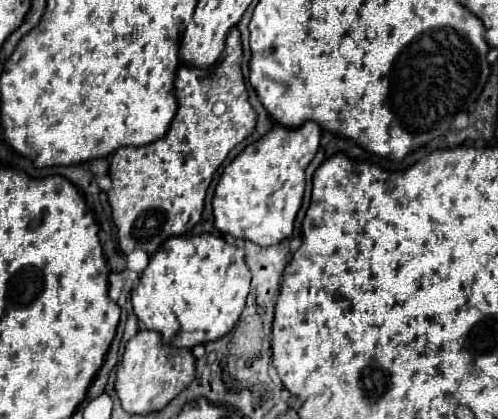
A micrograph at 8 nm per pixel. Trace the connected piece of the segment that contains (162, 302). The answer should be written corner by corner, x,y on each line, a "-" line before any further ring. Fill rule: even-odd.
172,236
150,256
138,286
132,290
132,308
142,328
162,334
162,342
192,348
226,336
238,322
250,290
250,270
236,246
220,236

